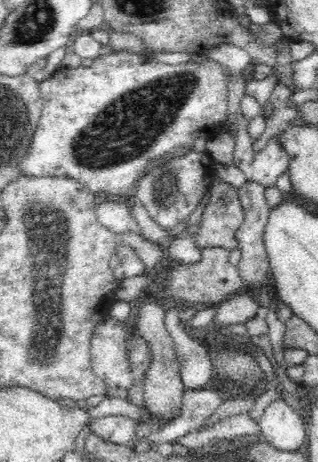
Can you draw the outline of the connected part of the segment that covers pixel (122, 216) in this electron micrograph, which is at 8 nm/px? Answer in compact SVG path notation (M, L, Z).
M129 200L123 202L103 202L96 205L98 221L115 234L139 233L139 226L131 216Z

